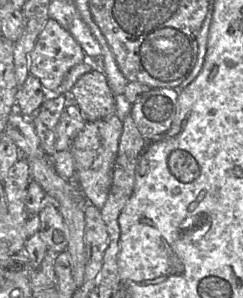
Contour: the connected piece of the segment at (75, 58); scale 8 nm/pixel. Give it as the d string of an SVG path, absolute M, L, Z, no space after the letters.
M49 18L40 32L29 57L29 72L37 77L48 95L59 92L67 73L74 66L88 60L79 43L56 20Z

